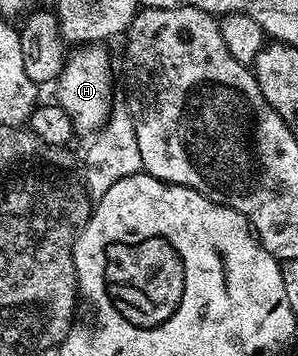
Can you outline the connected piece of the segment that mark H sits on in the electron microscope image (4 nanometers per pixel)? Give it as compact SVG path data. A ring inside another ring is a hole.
M86 43L75 49L78 50L69 54L68 60L59 71L56 103L72 119L75 134L94 135L110 118L110 109L116 98L114 73L110 70L110 57L102 50L105 48L101 44Z

